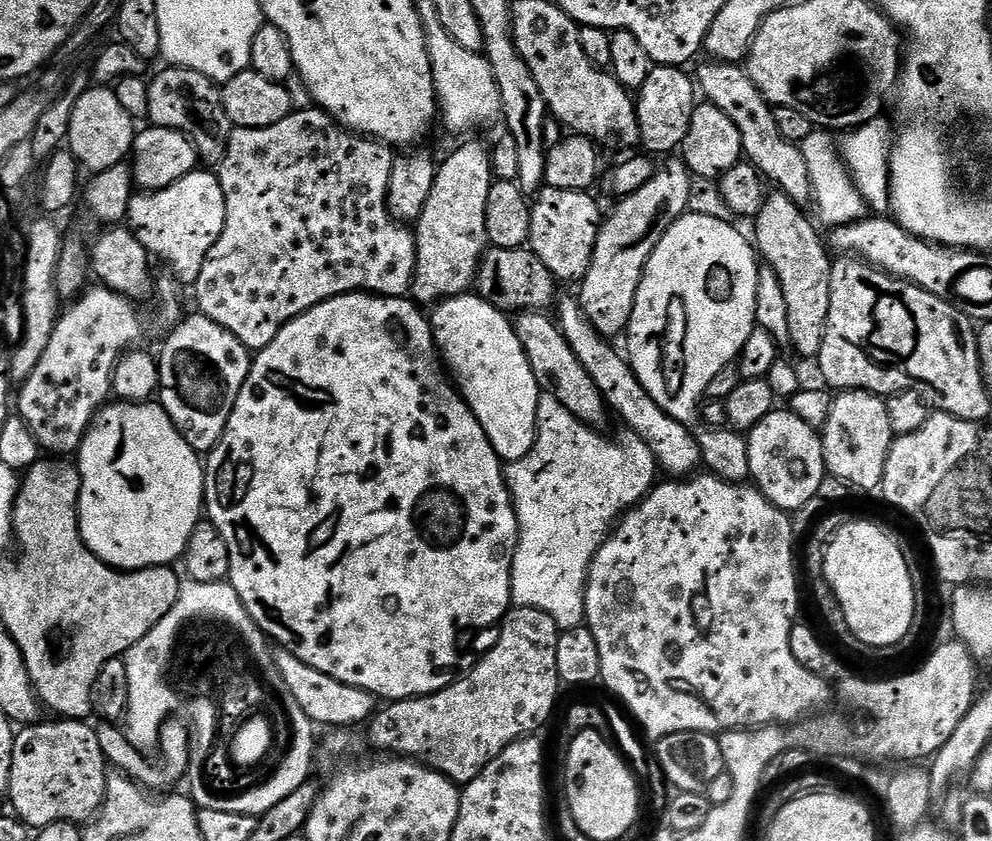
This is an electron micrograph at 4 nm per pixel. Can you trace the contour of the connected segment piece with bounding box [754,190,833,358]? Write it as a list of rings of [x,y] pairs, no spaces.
[[[776,190],[765,199],[764,208],[754,218],[756,224],[756,236],[754,244],[762,257],[763,263],[778,274],[778,282],[782,282],[782,294],[786,294],[786,318],[790,322],[790,348],[793,348],[800,356],[819,357],[822,350],[822,342],[826,334],[828,325],[828,315],[830,314],[830,274],[832,273],[833,261],[828,260],[829,249],[825,241],[820,241],[820,236],[816,233],[817,225],[804,217],[805,209],[799,204],[795,204],[791,198],[785,196],[783,192]]]

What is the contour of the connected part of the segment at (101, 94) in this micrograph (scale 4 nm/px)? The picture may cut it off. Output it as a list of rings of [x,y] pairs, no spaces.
[[[92,86],[80,95],[78,102],[72,108],[70,134],[66,141],[66,148],[74,154],[77,164],[85,173],[95,174],[102,170],[110,170],[110,166],[118,166],[129,159],[137,131],[132,115],[123,108],[122,102],[118,102],[115,91],[108,86]]]

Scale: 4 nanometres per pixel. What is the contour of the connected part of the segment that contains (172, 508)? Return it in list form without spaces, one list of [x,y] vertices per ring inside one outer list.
[[[112,402],[101,408],[78,453],[80,533],[84,545],[104,564],[122,572],[137,572],[163,564],[175,565],[183,557],[194,530],[201,524],[206,512],[204,465],[201,453],[186,442],[184,435],[174,426],[170,414],[166,414],[159,403]]]

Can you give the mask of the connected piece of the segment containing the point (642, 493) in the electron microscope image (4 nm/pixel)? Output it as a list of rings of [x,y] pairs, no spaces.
[[[541,395],[538,402],[534,446],[530,450],[530,454],[526,454],[526,458],[513,460],[506,468],[508,491],[512,494],[512,504],[516,507],[516,517],[520,523],[520,540],[516,543],[516,553],[512,559],[512,603],[517,608],[533,608],[550,614],[550,618],[554,618],[554,622],[561,630],[579,628],[585,623],[584,587],[588,584],[588,571],[592,565],[592,560],[598,554],[598,550],[602,547],[604,541],[608,539],[617,521],[629,510],[635,508],[652,491],[658,480],[658,465],[654,454],[650,454],[650,446],[646,446],[646,442],[627,438],[628,440],[622,441],[621,444],[615,444],[614,441],[607,440],[606,437],[600,435],[604,434],[601,434],[595,428],[589,428],[578,418],[574,418],[574,414],[570,414],[570,410],[566,410],[566,406],[562,406],[562,402],[558,402],[558,398]]]

